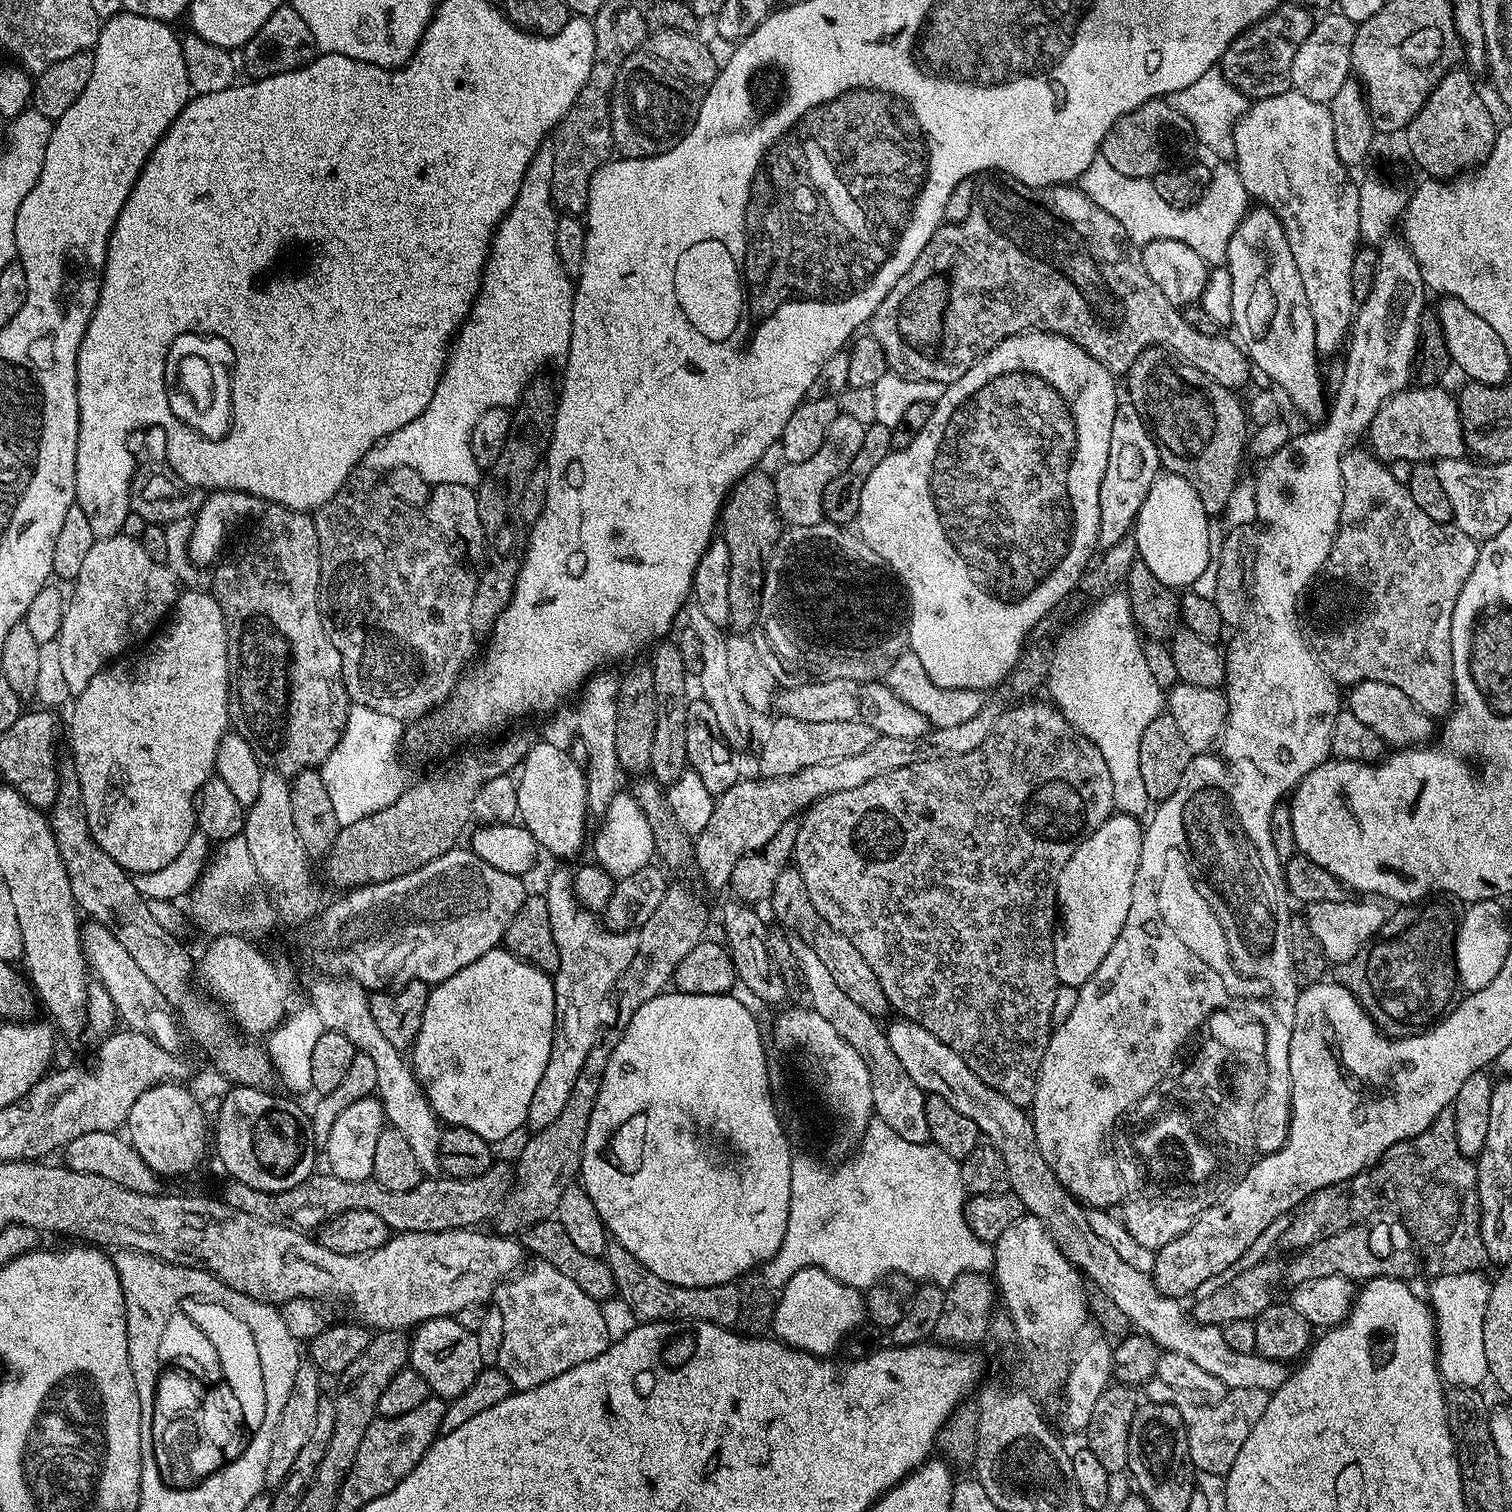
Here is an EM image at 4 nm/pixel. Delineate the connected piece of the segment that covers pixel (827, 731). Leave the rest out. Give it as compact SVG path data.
M777 715L776 721L768 728L764 741L760 744L760 772L764 778L789 776L798 774L798 770L806 770L806 766L818 766L818 762L830 762L830 758L851 758L854 754L862 754L866 746L870 746L878 733L865 724L863 720L835 720L834 722L802 722L802 718L790 718Z

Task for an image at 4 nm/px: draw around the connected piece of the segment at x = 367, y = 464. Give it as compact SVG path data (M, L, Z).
M541 150L536 153L536 156L526 170L524 181L518 190L518 198L514 202L514 206L505 214L504 221L496 227L496 232L492 236L492 247L488 250L488 261L484 263L484 275L480 277L480 292L476 296L476 301L472 304L472 311L468 313L467 320L460 325L460 330L456 333L450 345L448 359L444 366L444 374L434 390L434 398L430 398L430 406L426 406L426 410L422 410L422 414L418 414L418 418L414 418L414 422L406 422L406 426L402 426L402 430L394 430L394 434L390 434L385 440L379 440L374 447L368 450L362 461L363 467L368 468L371 472L387 474L398 466L410 466L414 470L418 470L423 476L428 477L428 483L432 486L437 484L461 484L467 488L476 488L479 485L482 468L481 465L477 464L470 446L470 434L474 430L478 418L482 418L482 414L486 414L486 410L491 408L511 409L516 401L519 400L520 395L524 392L524 387L530 383L533 376L537 375L541 370L547 369L544 367L551 360L558 359L557 361L559 361L568 355L568 347L572 337L574 280L573 277L569 276L558 258L555 242L557 219L558 209L552 203L552 153L548 150Z

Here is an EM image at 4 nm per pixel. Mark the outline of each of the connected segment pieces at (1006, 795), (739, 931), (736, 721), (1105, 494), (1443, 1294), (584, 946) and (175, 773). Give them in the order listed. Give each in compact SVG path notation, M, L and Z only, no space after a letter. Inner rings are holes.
M1032 702L1017 703L1020 704L1017 708L1009 707L998 718L994 730L990 730L986 742L982 742L982 746L978 746L978 750L970 750L970 754L943 756L940 760L923 760L917 764L902 766L902 770L894 770L890 774L870 778L870 782L866 782L863 786L854 786L854 790L842 790L842 794L823 796L821 800L816 801L811 808L799 817L800 829L796 835L796 845L792 851L794 866L802 874L802 882L806 882L806 894L810 898L810 902L814 902L814 910L818 910L818 914L822 914L822 918L826 918L826 922L830 922L830 926L834 926L834 930L838 930L838 934L850 938L850 943L857 948L858 954L862 954L862 958L866 958L870 970L874 970L874 978L878 978L878 982L882 985L882 990L886 994L891 1011L893 1013L896 1011L896 1014L899 1014L903 1019L913 1020L918 1026L930 1030L930 1034L934 1034L934 1038L946 1042L946 1046L950 1046L950 1050L957 1052L962 1058L962 1062L966 1062L966 1066L970 1066L970 1070L974 1070L974 1074L978 1074L978 1078L982 1078L982 1082L986 1082L986 1086L998 1090L998 1094L1010 1098L1010 1102L1014 1102L1022 1109L1027 1109L1031 1105L1036 1093L1036 1079L1040 1076L1042 1058L1046 1054L1048 1039L1052 1036L1054 1027L1052 1015L1056 1012L1056 988L1058 989L1056 971L1054 970L1054 962L1056 961L1054 958L1054 950L1056 949L1054 929L1058 924L1058 905L1056 902L1058 874L1062 870L1062 866L1066 866L1066 862L1070 862L1074 850L1078 850L1080 843L1090 834L1094 834L1094 830L1098 830L1098 826L1102 826L1102 822L1106 822L1111 818L1116 807L1114 782L1110 782L1110 770L1106 767L1106 758L1102 758L1102 750L1098 750L1098 746L1094 746L1094 742L1090 742L1090 738L1083 736L1072 725L1072 721L1060 713L1059 708L1048 702L1045 702L1045 704L1028 703Z
M735 898L729 899L724 908L724 936L730 958L734 962L737 981L752 996L757 996L764 1004L785 1003L786 987L782 982L782 974L778 966L774 966L774 958L770 958L768 949L769 925L759 916L757 909L751 904L743 903Z
M695 602L687 605L686 616L687 612L687 627L692 628L694 634L698 634L698 638L702 642L702 670L698 674L698 680L700 680L699 695L714 709L714 714L718 717L718 726L722 729L724 739L728 741L733 749L739 750L739 748L747 746L748 739L752 736L754 713L748 707L746 698L742 698L742 693L738 690L738 686L734 686L734 678L730 678L730 669L726 667L728 661L726 659L725 629L721 625L710 622L710 618L706 618L706 613L702 610L702 606Z
M1131 402L1117 403L1114 426L1110 426L1110 458L1106 462L1106 474L1102 474L1102 486L1098 490L1100 533L1096 543L1101 549L1108 549L1121 542L1123 536L1133 529L1136 515L1146 501L1151 484L1161 472L1156 440L1139 410Z
M1483 1271L1442 1274L1431 1281L1432 1285L1426 1291L1432 1319L1436 1321L1436 1365L1441 1380L1453 1388L1479 1389L1480 1383L1489 1379L1482 1326L1492 1285L1484 1275Z
M556 910L550 918L550 930L554 930L554 942L558 946L560 959L552 982L556 1003L556 1029L552 1035L546 1070L542 1070L542 1082L538 1082L534 1098L530 1098L526 1124L533 1133L550 1126L565 1109L583 1063L594 1048L602 1009L611 997L622 970L630 966L630 961L638 950L638 931L614 932L604 927L597 913L575 911Z
M184 591L177 595L176 606L170 613L170 619L159 629L158 634L153 635L139 649L141 652L137 656L125 655L98 674L94 674L94 678L90 678L90 686L86 686L86 690L75 693L70 704L70 709L72 708L72 717L68 720L68 740L72 743L70 755L78 770L78 782L82 786L82 802L86 802L86 818L90 822L90 834L94 834L94 842L98 842L98 846L102 846L102 850L106 850L106 854L110 854L110 858L114 858L114 862L118 862L118 866L122 866L130 874L162 870L162 866L174 862L174 858L178 858L178 853L186 846L186 842L190 842L193 832L197 831L196 797L200 787L206 783L209 776L213 775L218 742L222 742L224 733L230 728L228 635L222 618L222 606L218 606L216 597L211 591Z

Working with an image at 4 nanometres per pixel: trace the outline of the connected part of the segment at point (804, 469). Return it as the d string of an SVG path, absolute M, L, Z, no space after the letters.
M840 415L838 418L834 418L834 422L830 425L830 430L826 430L826 442L822 442L818 454L813 454L810 458L806 458L806 462L798 462L797 464L781 463L779 465L780 469L774 472L776 511L785 525L814 526L824 520L822 494L826 494L826 486L830 486L830 482L834 482L834 478L838 478L838 474L842 474L848 469L850 462L854 462L854 454L858 454L858 450L862 450L865 427L865 424L857 422L855 418Z

